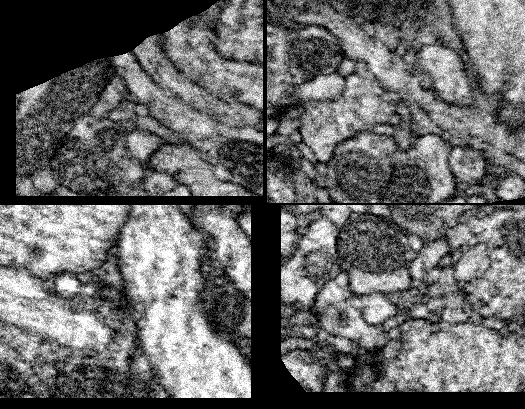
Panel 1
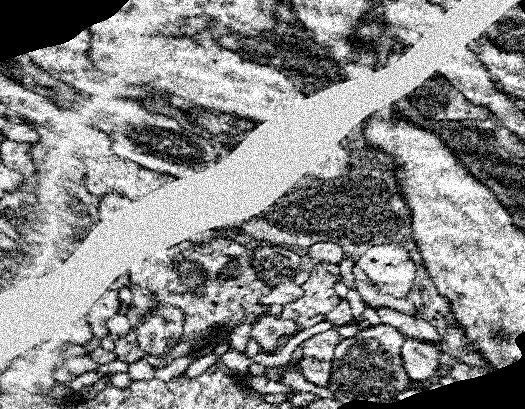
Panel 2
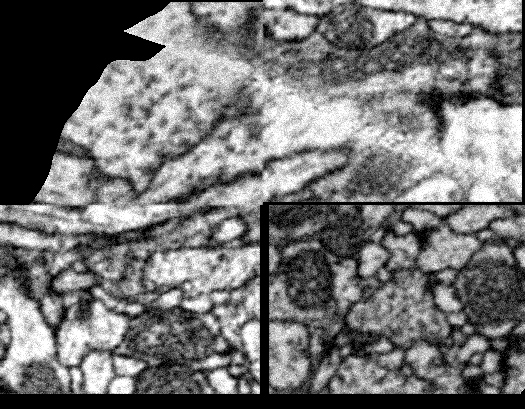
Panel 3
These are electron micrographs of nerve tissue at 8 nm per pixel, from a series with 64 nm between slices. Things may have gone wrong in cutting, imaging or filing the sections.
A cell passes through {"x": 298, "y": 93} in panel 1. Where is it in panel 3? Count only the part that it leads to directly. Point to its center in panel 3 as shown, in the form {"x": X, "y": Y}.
{"x": 371, "y": 257}

